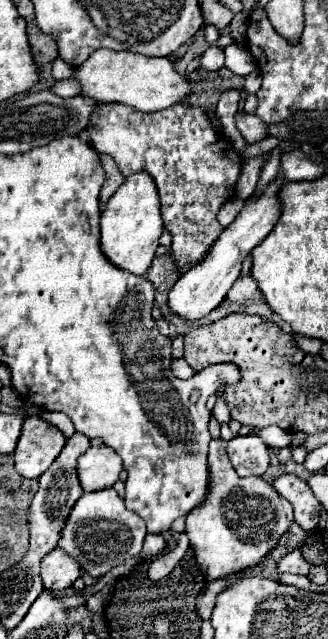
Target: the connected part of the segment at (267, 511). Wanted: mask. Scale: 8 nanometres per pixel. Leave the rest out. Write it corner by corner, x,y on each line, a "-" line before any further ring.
210,440
210,476
212,488
208,500
196,512
186,516
186,534
196,554
196,564
206,580
218,580
258,566
280,542
292,524
292,506
270,482
262,478
240,478
228,460
228,442

